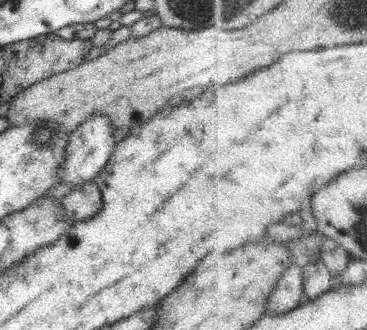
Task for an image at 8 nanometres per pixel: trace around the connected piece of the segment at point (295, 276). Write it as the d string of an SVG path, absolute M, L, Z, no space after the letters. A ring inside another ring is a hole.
M292 264L270 297L269 314L286 313L302 306L305 293L305 269Z

